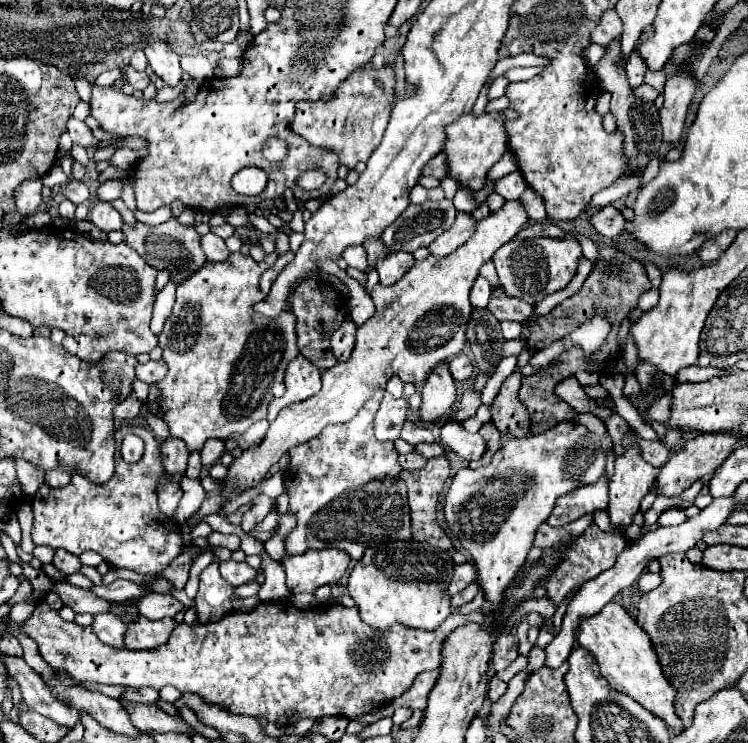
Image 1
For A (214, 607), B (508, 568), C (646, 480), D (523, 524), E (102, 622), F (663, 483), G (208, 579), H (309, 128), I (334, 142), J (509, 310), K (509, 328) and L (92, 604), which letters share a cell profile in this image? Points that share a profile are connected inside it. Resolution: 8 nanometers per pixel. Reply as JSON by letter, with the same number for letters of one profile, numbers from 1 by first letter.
{"A":1,"B":2,"C":3,"D":2,"E":4,"F":5,"G":1,"H":6,"I":6,"J":7,"K":8,"L":9}

